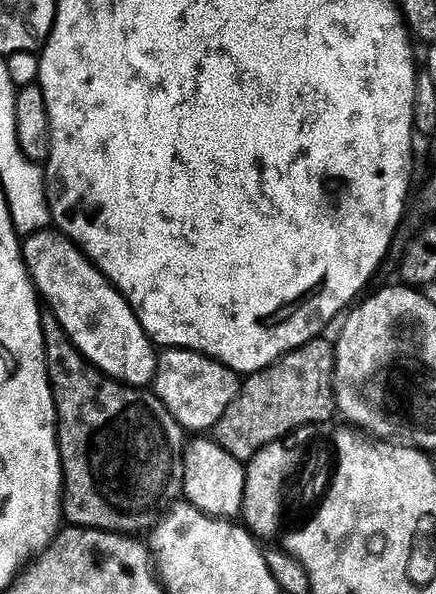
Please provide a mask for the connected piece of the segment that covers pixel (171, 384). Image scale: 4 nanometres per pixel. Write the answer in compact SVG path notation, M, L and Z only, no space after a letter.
M167 348L158 355L153 379L153 393L169 408L184 431L210 431L219 422L241 385L240 375L196 350Z

